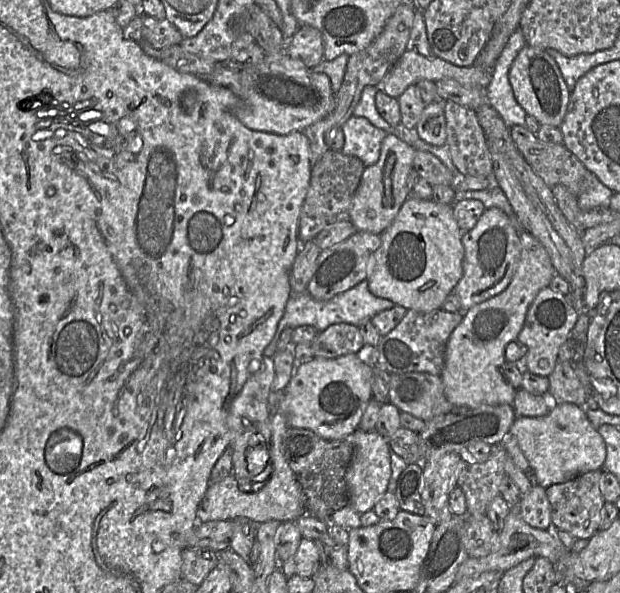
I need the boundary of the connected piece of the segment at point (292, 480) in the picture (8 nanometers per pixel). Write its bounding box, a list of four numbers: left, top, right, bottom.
[197,412,306,524]

